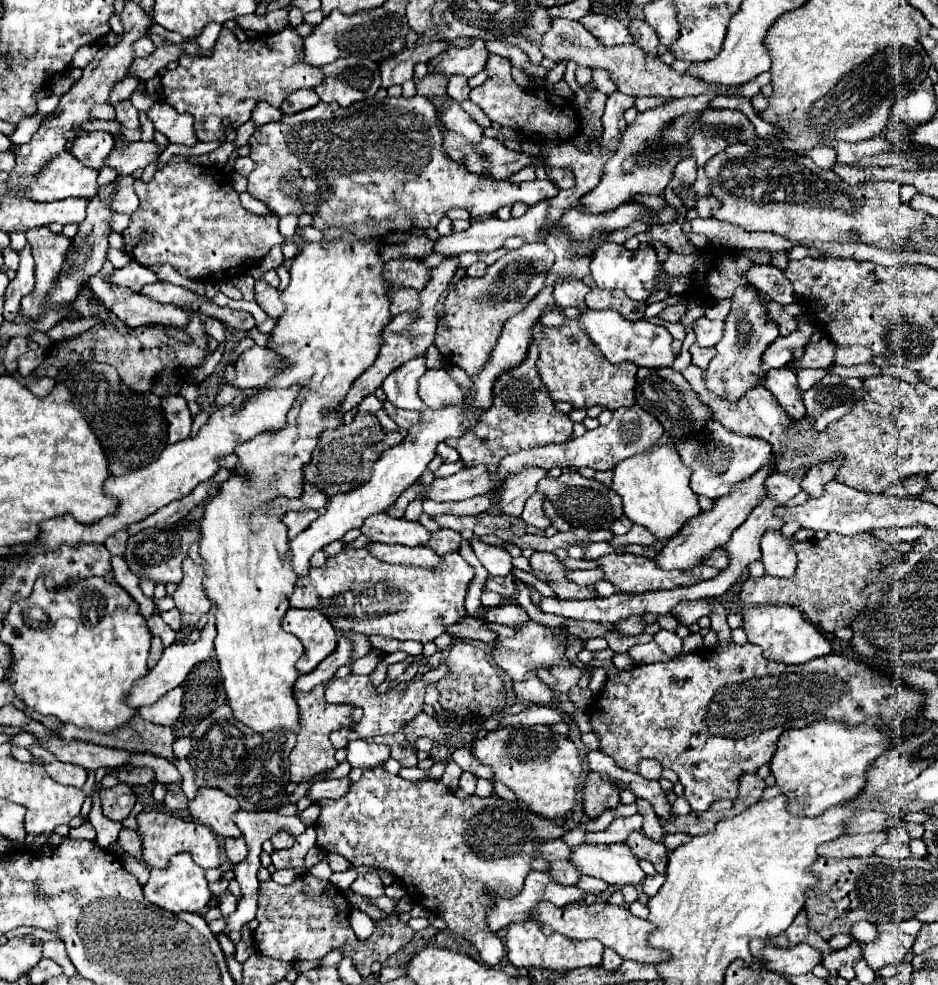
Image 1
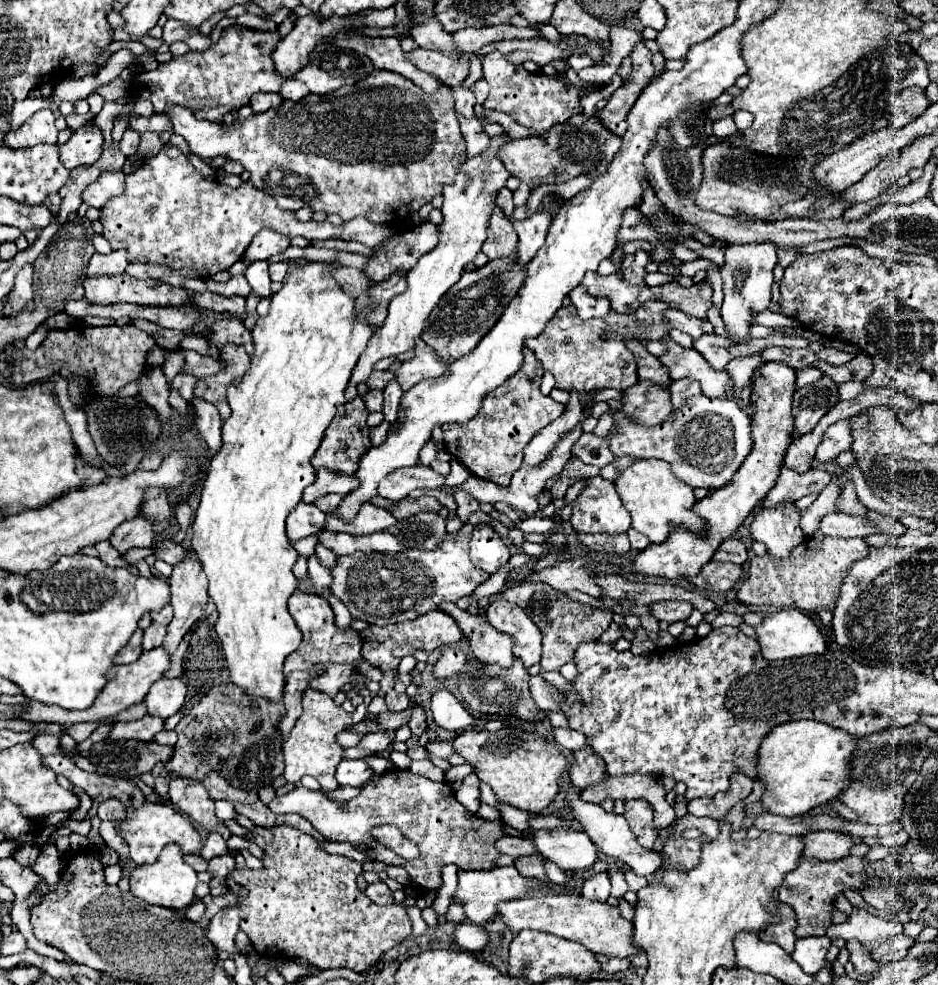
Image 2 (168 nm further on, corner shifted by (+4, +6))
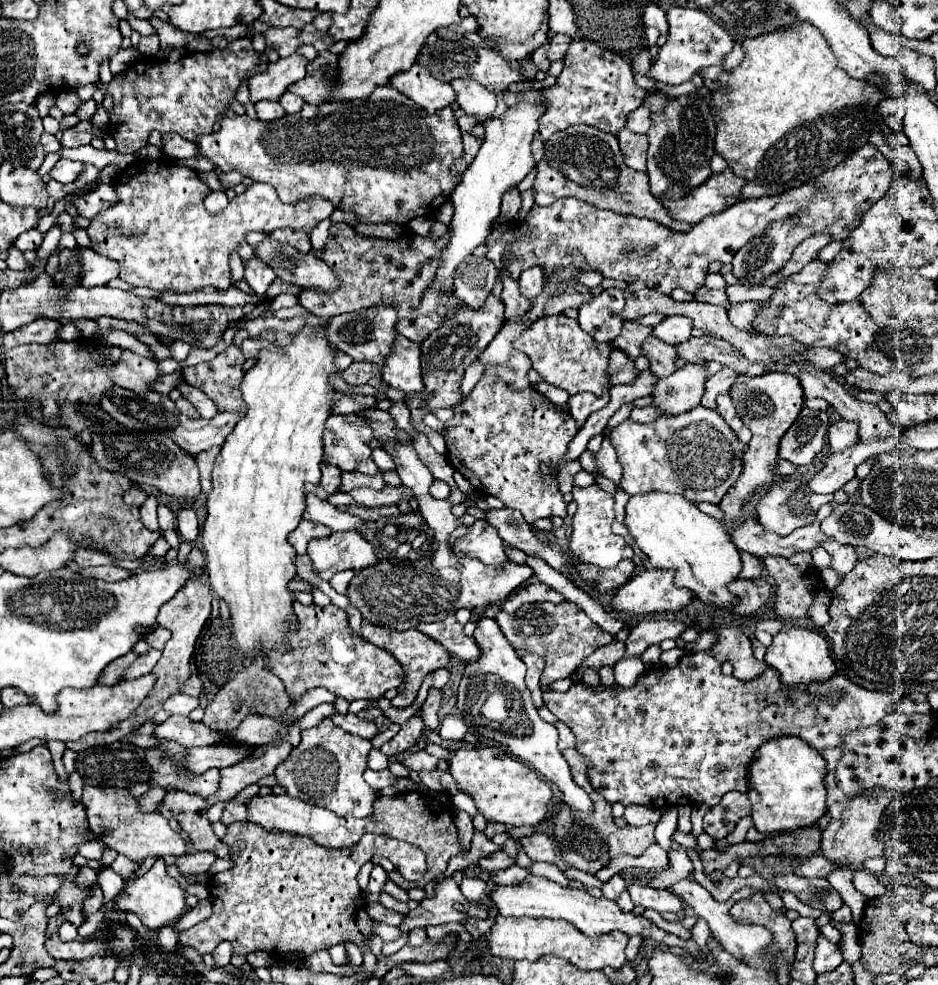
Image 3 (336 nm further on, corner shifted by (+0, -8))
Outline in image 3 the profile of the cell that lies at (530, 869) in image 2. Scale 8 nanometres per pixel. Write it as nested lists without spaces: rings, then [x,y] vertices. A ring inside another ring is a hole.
[[[511,865],[503,871],[493,871],[491,873],[491,881],[495,885],[515,885],[515,883],[521,883],[525,877],[527,877],[527,869],[523,869],[519,865]]]

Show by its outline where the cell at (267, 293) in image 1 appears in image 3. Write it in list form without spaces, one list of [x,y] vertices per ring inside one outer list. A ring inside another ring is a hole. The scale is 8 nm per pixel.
[[[257,257],[249,259],[243,263],[245,265],[245,281],[251,285],[251,289],[257,293],[257,295],[265,295],[267,287],[273,283],[275,279],[275,271],[271,271],[271,267],[263,265]]]

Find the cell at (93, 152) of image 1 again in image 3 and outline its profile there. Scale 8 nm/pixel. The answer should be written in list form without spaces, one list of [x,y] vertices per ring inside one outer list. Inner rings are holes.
[[[59,159],[55,163],[55,167],[51,169],[51,177],[59,183],[73,183],[77,179],[77,175],[81,173],[83,163],[81,161],[69,161],[69,159]]]

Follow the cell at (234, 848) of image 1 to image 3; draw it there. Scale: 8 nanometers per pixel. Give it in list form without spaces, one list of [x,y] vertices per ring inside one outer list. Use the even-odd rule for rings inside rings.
[[[189,851],[187,855],[177,857],[177,867],[183,877],[199,877],[199,875],[207,873],[207,869],[211,867],[213,861],[215,861],[215,855],[211,855],[211,853]]]

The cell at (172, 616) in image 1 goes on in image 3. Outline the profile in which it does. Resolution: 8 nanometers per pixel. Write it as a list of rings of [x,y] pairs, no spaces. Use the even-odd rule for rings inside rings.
[[[157,627],[153,633],[149,633],[149,635],[145,635],[143,639],[153,647],[153,649],[163,649],[163,645],[165,645],[165,641],[169,639],[169,631],[167,629],[163,629],[163,627]]]

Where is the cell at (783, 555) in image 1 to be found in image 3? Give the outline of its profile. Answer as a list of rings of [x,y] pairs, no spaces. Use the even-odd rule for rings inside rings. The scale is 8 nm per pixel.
[[[807,473],[807,479],[799,479],[799,477],[791,477],[791,479],[779,479],[777,483],[773,483],[769,487],[769,491],[761,497],[761,501],[757,503],[757,515],[761,525],[777,535],[789,535],[791,531],[795,531],[797,527],[803,525],[811,525],[815,521],[817,509],[823,503],[831,503],[833,495],[821,495],[821,493],[813,493],[807,487],[807,481],[813,477],[813,473]]]

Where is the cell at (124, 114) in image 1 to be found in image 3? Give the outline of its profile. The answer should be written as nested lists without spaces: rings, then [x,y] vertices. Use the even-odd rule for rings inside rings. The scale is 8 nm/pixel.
[[[163,135],[163,153],[173,157],[173,159],[191,159],[191,157],[197,157],[199,153],[199,147],[195,141],[187,141],[183,139],[181,135]]]

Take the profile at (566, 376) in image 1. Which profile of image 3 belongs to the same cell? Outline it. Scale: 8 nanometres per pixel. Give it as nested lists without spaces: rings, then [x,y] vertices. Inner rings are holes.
[[[551,315],[547,319],[537,319],[533,327],[523,331],[515,341],[513,347],[523,351],[529,359],[533,369],[551,385],[565,389],[569,395],[591,391],[601,395],[607,389],[607,357],[611,345],[595,343],[591,335],[583,333],[577,319],[569,319],[565,315]]]

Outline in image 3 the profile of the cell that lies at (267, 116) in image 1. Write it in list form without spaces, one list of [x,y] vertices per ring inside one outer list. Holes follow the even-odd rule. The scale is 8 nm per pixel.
[[[259,101],[255,103],[255,111],[261,121],[275,121],[285,115],[283,107],[277,101]]]

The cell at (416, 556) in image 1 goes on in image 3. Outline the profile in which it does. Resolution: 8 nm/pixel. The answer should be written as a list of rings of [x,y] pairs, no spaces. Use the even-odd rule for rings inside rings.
[[[357,531],[333,533],[325,539],[311,539],[307,555],[319,579],[329,581],[345,569],[363,569],[377,563],[377,555]]]

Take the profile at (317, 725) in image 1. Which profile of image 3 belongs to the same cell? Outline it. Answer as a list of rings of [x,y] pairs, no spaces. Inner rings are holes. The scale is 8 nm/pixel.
[[[323,719],[317,727],[303,731],[299,747],[295,747],[289,757],[275,767],[275,777],[291,797],[313,801],[315,805],[327,807],[339,815],[353,813],[355,817],[371,819],[373,801],[379,791],[367,787],[363,779],[369,751],[371,745],[367,739],[339,729],[331,719]]]

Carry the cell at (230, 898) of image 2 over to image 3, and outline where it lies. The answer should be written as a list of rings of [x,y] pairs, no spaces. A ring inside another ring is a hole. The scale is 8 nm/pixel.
[[[239,821],[227,825],[227,835],[223,837],[223,843],[229,845],[231,851],[231,863],[233,867],[217,873],[209,879],[207,891],[209,901],[213,905],[213,913],[209,919],[197,923],[195,927],[179,933],[179,943],[195,947],[201,955],[211,953],[221,941],[229,941],[233,945],[233,955],[247,955],[251,951],[267,951],[271,955],[291,955],[291,953],[303,953],[305,957],[313,955],[319,949],[329,949],[331,945],[353,941],[361,947],[361,951],[369,949],[371,935],[373,935],[373,921],[367,915],[363,907],[363,895],[357,885],[357,873],[361,865],[371,861],[371,857],[381,855],[389,857],[389,861],[395,865],[395,869],[407,879],[417,883],[425,871],[425,855],[419,851],[419,847],[391,839],[387,835],[375,835],[367,833],[361,837],[361,841],[355,847],[347,849],[327,849],[317,845],[313,839],[305,835],[293,835],[283,831],[267,831],[251,821]]]

